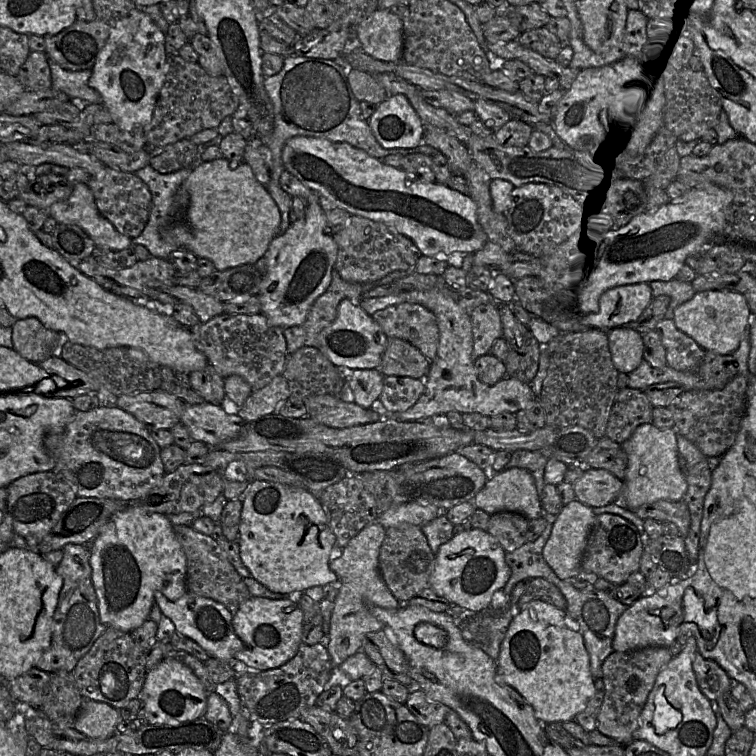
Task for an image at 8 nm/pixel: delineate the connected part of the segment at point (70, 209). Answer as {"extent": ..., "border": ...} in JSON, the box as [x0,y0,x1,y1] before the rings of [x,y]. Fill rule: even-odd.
{"extent":[48,184,133,251],"border":[[[88,184],[75,185],[67,199],[51,205],[48,211],[57,223],[79,226],[91,237],[97,248],[120,251],[133,245],[130,237],[118,232],[101,215]]]}

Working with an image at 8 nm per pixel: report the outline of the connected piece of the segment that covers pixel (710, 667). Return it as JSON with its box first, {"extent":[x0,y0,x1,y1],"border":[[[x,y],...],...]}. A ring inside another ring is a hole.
{"extent":[692,651,732,702],"border":[[[698,651],[692,666],[700,690],[710,701],[716,702],[722,694],[730,692],[732,679],[717,662],[705,659]]]}

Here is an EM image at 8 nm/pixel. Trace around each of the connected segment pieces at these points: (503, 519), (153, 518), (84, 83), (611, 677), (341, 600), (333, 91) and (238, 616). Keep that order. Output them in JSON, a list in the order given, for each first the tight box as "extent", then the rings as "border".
[{"extent":[486,512,528,552],"border":[[[498,512],[490,515],[486,531],[505,552],[513,552],[527,542],[528,522],[522,514]]]},{"extent":[90,507,187,632],"border":[[[132,507],[125,511],[116,514],[99,532],[90,545],[90,566],[92,569],[92,583],[98,599],[98,609],[101,617],[101,621],[106,627],[116,628],[124,632],[132,632],[140,627],[147,619],[150,618],[151,609],[155,604],[155,593],[160,592],[165,595],[166,598],[176,601],[181,598],[187,591],[186,585],[186,571],[187,560],[183,548],[174,533],[173,524],[168,517],[161,513],[147,511],[141,508]]]},{"extent":[49,60,101,103],"border":[[[49,60],[52,87],[68,95],[71,99],[82,99],[89,103],[101,103],[100,94],[89,86],[91,69],[71,71]]]},{"extent":[597,647,673,745],"border":[[[648,647],[629,652],[612,652],[602,664],[604,699],[598,715],[597,730],[627,745],[634,741],[634,732],[640,725],[640,715],[656,678],[673,658],[667,647]]]},{"extent":[326,522,402,667],"border":[[[378,522],[369,524],[342,548],[340,556],[330,560],[330,569],[341,581],[330,619],[329,642],[326,646],[334,667],[339,667],[349,656],[362,651],[363,641],[368,633],[383,630],[384,624],[370,613],[369,607],[396,609],[402,605],[386,586],[379,569],[379,552],[386,530]]]},{"extent":[264,56,437,233],"border":[[[288,56],[284,57],[282,70],[273,76],[266,77],[264,80],[265,89],[274,106],[274,130],[267,143],[272,155],[272,169],[271,178],[266,189],[281,213],[279,233],[285,232],[291,224],[292,196],[285,192],[279,184],[281,173],[285,170],[282,152],[290,138],[307,136],[332,142],[348,143],[378,159],[388,155],[404,156],[417,152],[431,155],[437,152],[436,149],[423,143],[413,149],[383,148],[373,135],[368,120],[362,116],[360,101],[356,99],[352,92],[347,69],[343,67],[342,61],[344,61],[342,58],[329,60]]]},{"extent":[233,596,303,670],"border":[[[251,596],[233,615],[233,628],[245,647],[235,658],[251,670],[278,668],[291,660],[302,642],[303,613],[298,603],[288,599]]]}]

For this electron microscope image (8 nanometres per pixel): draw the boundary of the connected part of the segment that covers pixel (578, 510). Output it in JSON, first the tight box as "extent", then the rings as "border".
{"extent":[543,500,596,580],"border":[[[574,500],[556,516],[551,535],[543,548],[543,557],[561,580],[571,580],[581,570],[581,560],[596,516],[591,507]]]}

